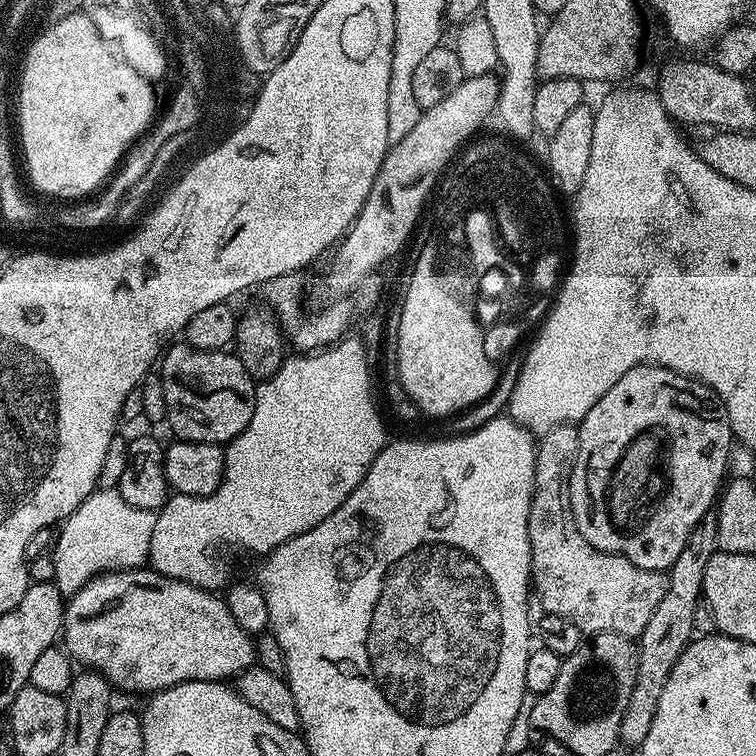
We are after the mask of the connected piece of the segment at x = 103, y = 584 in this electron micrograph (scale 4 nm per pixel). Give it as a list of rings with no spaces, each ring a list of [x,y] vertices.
[[[148,566],[126,569],[124,571],[104,572],[93,577],[92,580],[87,581],[67,601],[63,618],[62,644],[68,655],[72,657],[77,665],[84,664],[80,666],[102,673],[108,680],[108,683],[112,685],[113,689],[119,691],[121,688],[124,692],[148,692],[147,694],[155,694],[157,692],[164,692],[166,689],[173,688],[179,684],[185,684],[191,680],[228,682],[257,663],[256,646],[253,637],[249,636],[246,630],[242,630],[242,626],[238,626],[238,622],[234,622],[234,616],[230,614],[230,610],[228,609],[227,599],[220,597],[219,600],[218,596],[215,591],[196,588],[192,584],[187,584],[186,581],[163,576],[162,573],[153,571]]]

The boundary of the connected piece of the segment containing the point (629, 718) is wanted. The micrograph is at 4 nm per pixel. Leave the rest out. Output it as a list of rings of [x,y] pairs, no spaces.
[[[710,510],[701,518],[698,526],[694,526],[690,538],[686,538],[686,546],[682,546],[682,554],[678,554],[671,568],[667,569],[666,594],[662,602],[658,602],[654,614],[650,614],[650,622],[646,622],[640,632],[636,650],[638,678],[634,682],[634,694],[630,694],[630,706],[626,706],[626,714],[622,714],[620,727],[619,743],[629,750],[639,749],[640,744],[646,742],[646,734],[650,734],[650,722],[654,722],[658,698],[662,698],[666,678],[670,678],[674,662],[678,662],[686,645],[694,639],[694,610],[704,590],[704,571],[718,550],[717,534],[718,518],[715,511]]]

